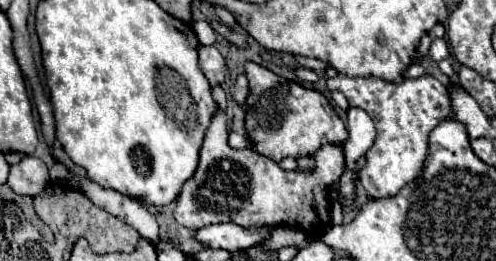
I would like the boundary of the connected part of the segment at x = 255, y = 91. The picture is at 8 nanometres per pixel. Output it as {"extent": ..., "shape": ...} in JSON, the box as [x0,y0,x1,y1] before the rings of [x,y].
{"extent":[244,62,348,162],"shape":[[[254,62],[244,64],[244,74],[250,84],[250,98],[246,100],[246,130],[264,156],[280,162],[286,156],[310,156],[328,142],[346,142],[348,130],[344,122],[320,92],[290,82]]]}

